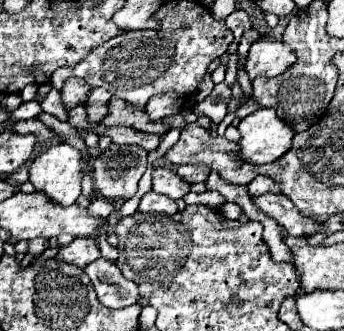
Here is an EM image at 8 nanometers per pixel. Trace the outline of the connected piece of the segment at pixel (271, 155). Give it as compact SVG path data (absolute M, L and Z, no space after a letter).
M259 108L239 124L241 152L245 162L267 164L281 158L293 142L295 130L287 126L273 108Z

